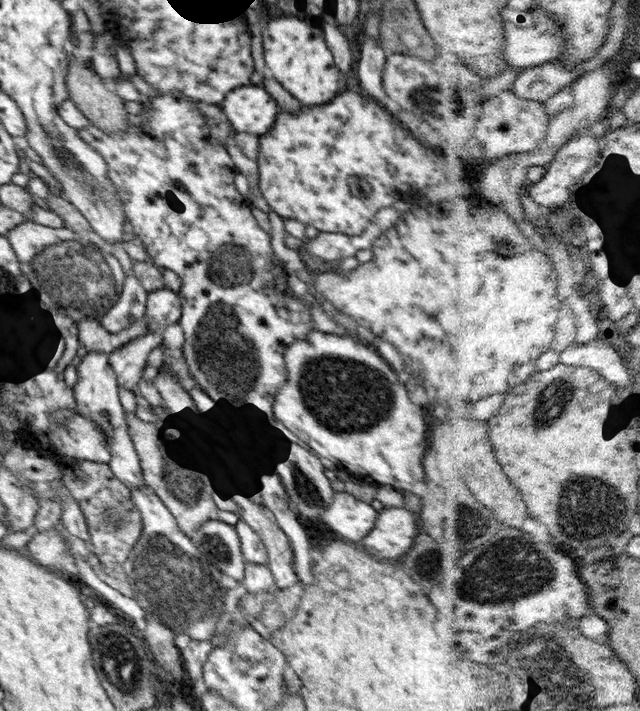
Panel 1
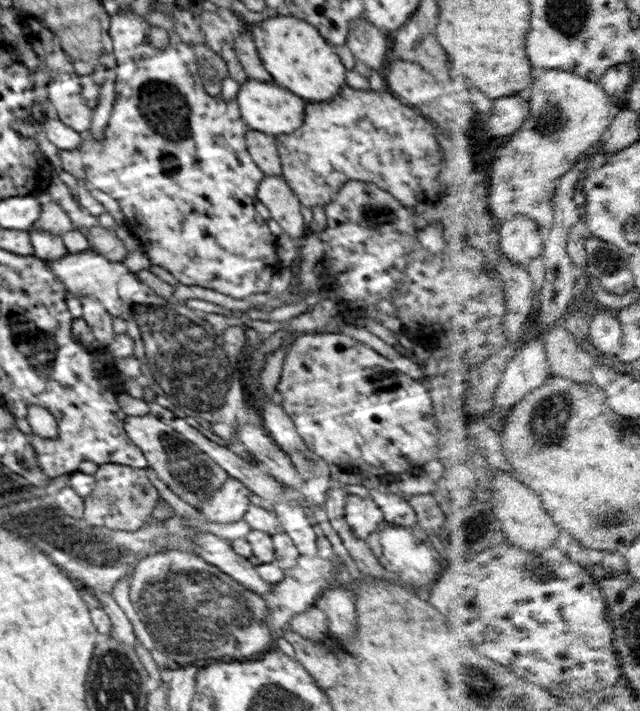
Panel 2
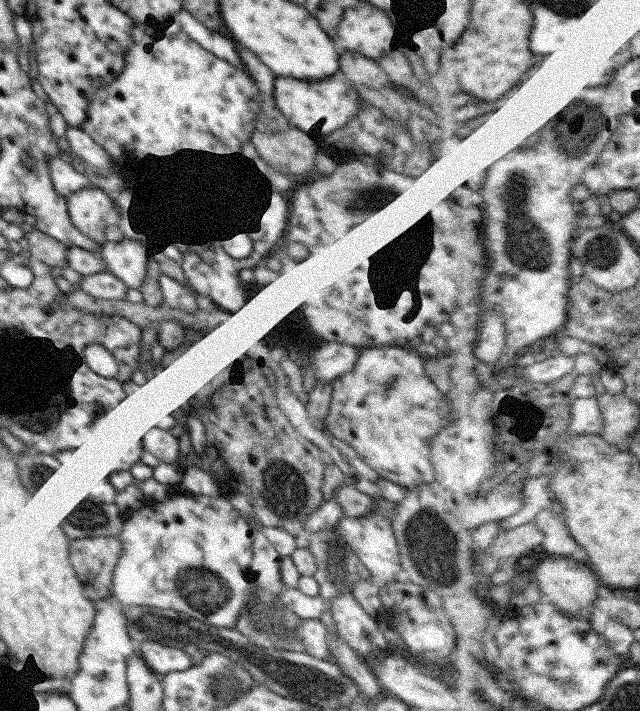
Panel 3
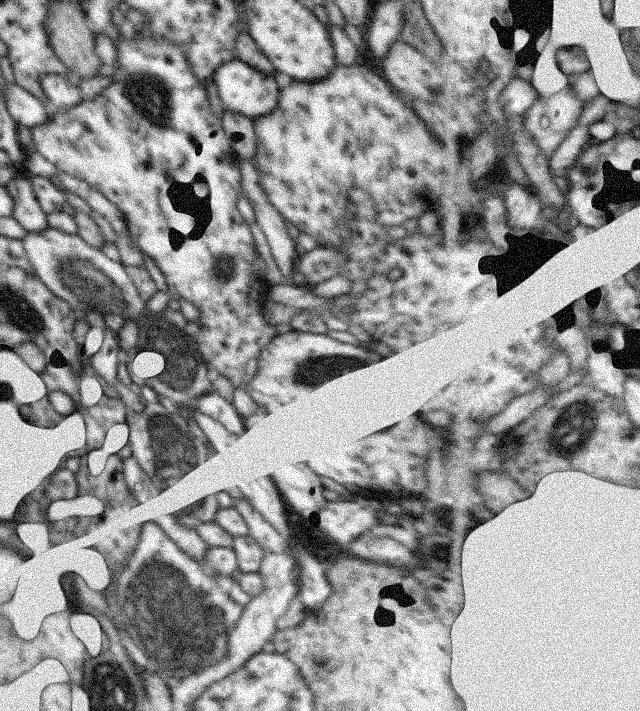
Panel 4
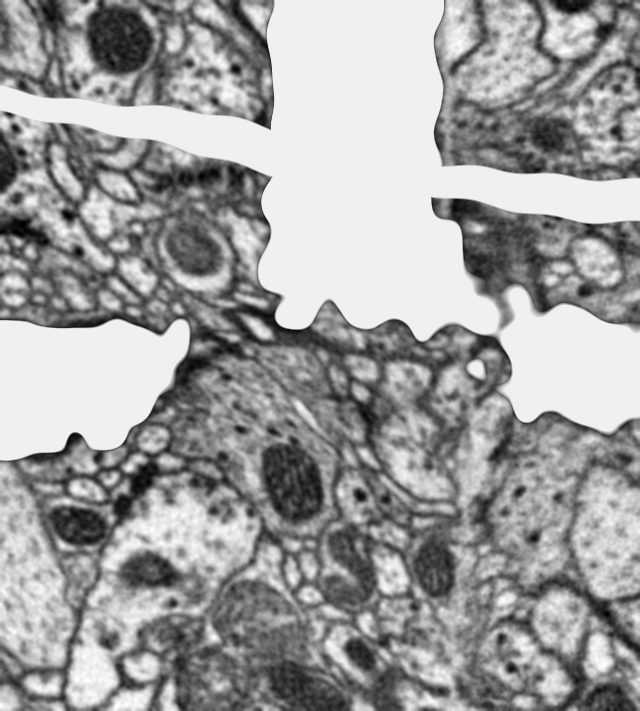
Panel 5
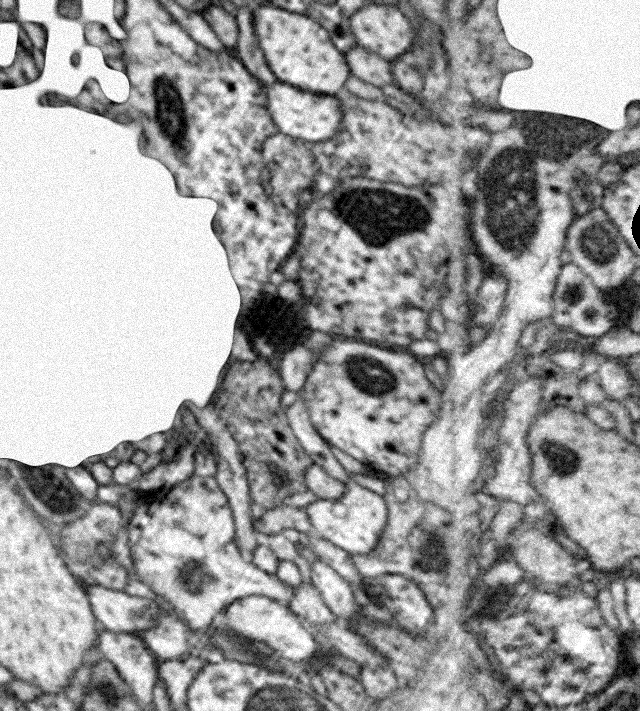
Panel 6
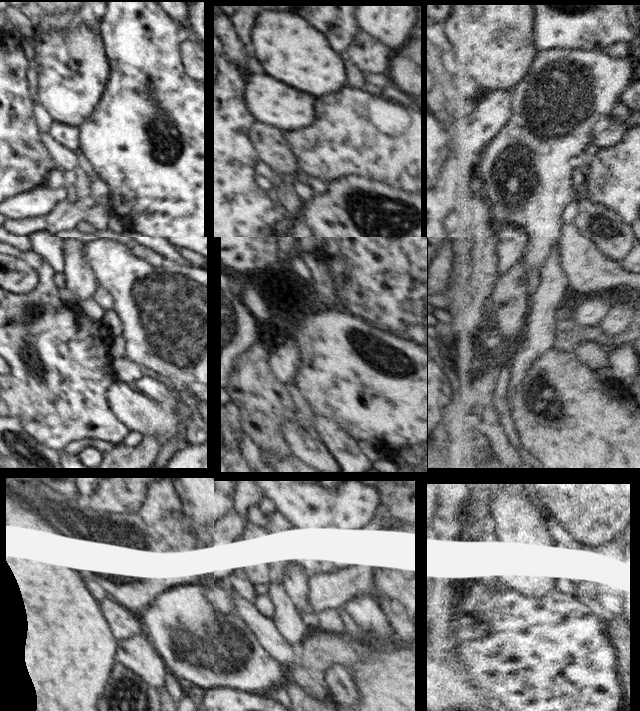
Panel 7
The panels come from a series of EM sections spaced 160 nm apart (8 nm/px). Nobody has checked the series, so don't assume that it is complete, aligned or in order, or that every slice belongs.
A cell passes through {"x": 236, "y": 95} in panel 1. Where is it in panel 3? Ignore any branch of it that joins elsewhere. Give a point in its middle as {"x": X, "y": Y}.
{"x": 316, "y": 108}

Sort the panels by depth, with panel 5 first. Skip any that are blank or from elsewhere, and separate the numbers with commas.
5, 3, 6, 7, 2, 4, 1

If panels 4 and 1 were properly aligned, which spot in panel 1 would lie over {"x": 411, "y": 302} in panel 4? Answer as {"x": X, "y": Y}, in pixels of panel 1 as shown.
{"x": 428, "y": 299}

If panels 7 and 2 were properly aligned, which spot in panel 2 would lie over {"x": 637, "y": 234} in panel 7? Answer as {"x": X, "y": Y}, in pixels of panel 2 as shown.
{"x": 637, "y": 257}

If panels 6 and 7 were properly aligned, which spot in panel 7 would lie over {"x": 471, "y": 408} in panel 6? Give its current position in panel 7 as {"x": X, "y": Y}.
{"x": 476, "y": 379}

